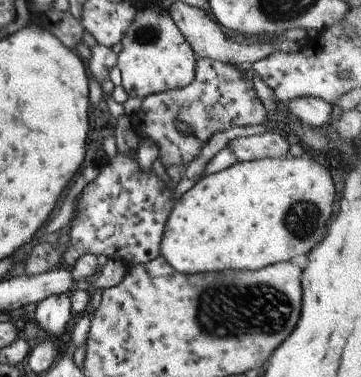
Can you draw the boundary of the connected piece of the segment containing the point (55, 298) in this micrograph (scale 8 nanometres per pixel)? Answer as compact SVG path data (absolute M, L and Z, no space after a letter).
M53 294L36 303L34 321L46 334L49 341L57 343L67 321L71 319L70 299L65 294Z

